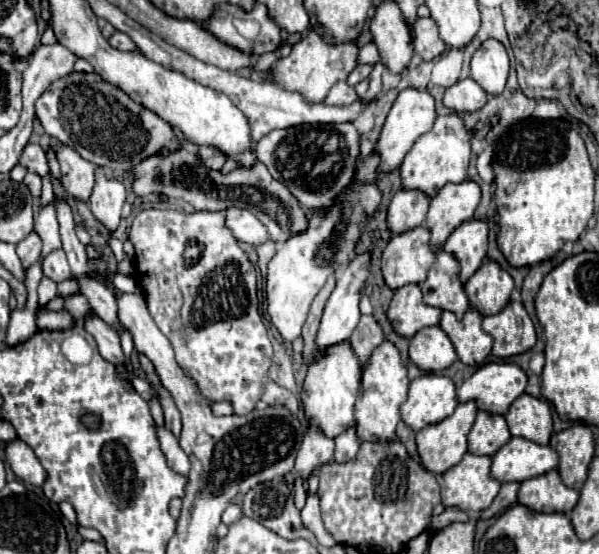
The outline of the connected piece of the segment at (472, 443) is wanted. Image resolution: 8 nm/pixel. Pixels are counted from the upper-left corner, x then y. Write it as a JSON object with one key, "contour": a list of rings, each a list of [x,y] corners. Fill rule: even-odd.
{"contour":[[[477,411],[477,419],[467,437],[471,453],[495,455],[499,447],[503,447],[509,439],[511,439],[511,433],[503,415]]]}

